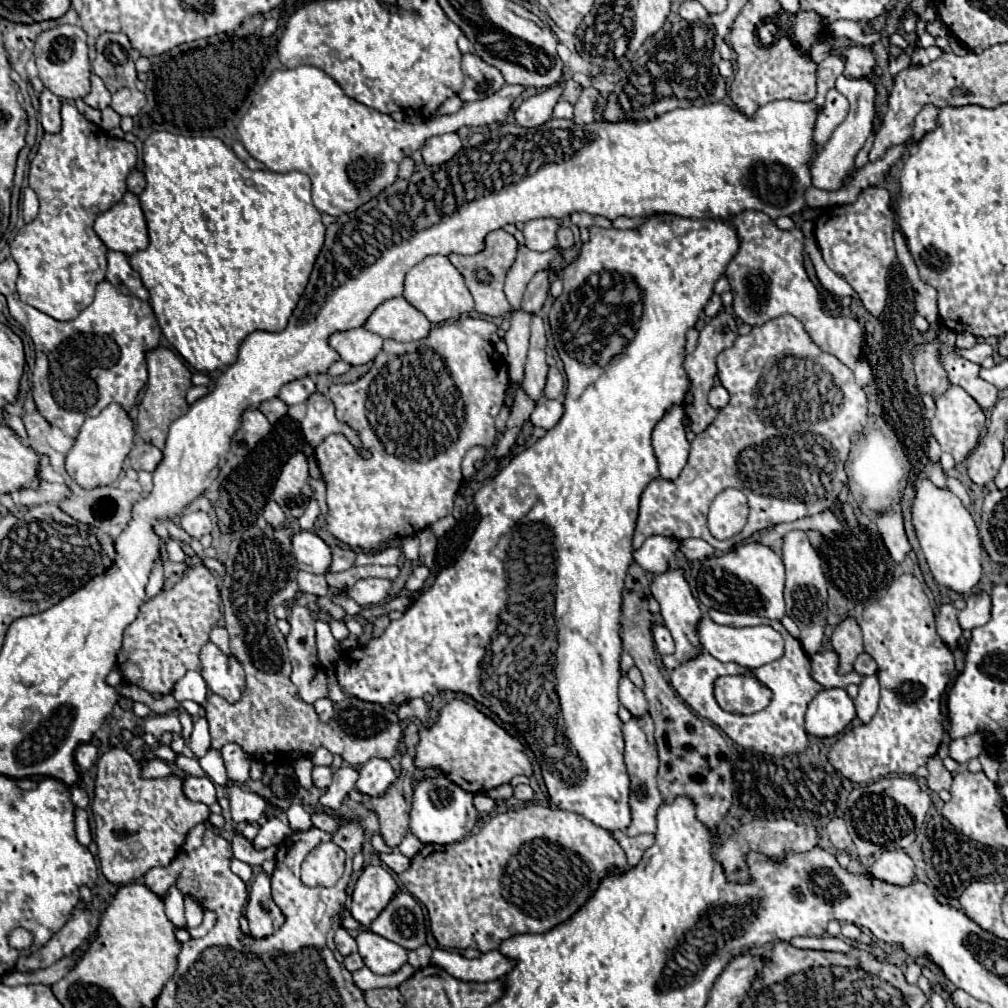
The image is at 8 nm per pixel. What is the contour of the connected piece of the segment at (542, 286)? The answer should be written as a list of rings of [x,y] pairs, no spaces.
[[[540,270],[538,274],[534,274],[534,278],[530,280],[530,284],[528,284],[526,292],[524,292],[522,310],[528,312],[528,314],[536,314],[544,306],[548,290],[550,290],[548,270]]]

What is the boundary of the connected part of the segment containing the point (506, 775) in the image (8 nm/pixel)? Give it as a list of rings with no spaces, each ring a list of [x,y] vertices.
[[[454,698],[442,708],[432,730],[420,730],[416,766],[440,768],[452,782],[468,792],[488,792],[494,786],[510,782],[518,774],[532,776],[532,762],[522,750],[526,750],[524,744],[510,736],[490,716],[482,714],[474,704]]]

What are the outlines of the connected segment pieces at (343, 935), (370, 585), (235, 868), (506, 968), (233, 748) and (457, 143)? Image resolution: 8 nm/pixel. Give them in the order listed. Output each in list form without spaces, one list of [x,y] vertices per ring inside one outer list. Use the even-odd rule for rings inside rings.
[[[338,928],[338,930],[336,930],[334,944],[338,946],[338,952],[340,952],[342,956],[348,956],[348,954],[356,952],[356,940],[354,940],[354,938],[348,934],[348,930],[344,930],[344,928]]]
[[[364,578],[364,580],[358,580],[350,590],[346,590],[346,594],[352,600],[356,600],[360,606],[374,606],[388,596],[388,590],[390,590],[388,580]]]
[[[230,860],[230,868],[232,868],[232,872],[238,874],[244,882],[250,882],[250,878],[252,878],[252,868],[250,868],[246,862],[232,862],[232,860]]]
[[[436,948],[432,952],[432,964],[444,968],[454,978],[464,982],[490,982],[506,976],[514,968],[514,960],[506,958],[498,950],[490,950],[480,958],[468,960],[452,950]]]
[[[230,742],[222,746],[222,756],[232,782],[246,782],[250,778],[250,756],[238,744]]]
[[[458,132],[442,134],[442,136],[432,136],[432,138],[426,140],[426,144],[422,148],[422,158],[424,158],[426,164],[444,164],[460,148],[462,148],[462,140],[458,138]]]

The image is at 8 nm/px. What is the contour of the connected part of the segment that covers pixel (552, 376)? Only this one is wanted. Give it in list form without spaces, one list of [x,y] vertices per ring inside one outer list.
[[[550,368],[548,382],[546,382],[546,388],[544,388],[544,396],[554,400],[554,398],[560,398],[562,392],[564,392],[564,378],[562,378],[558,368]]]

